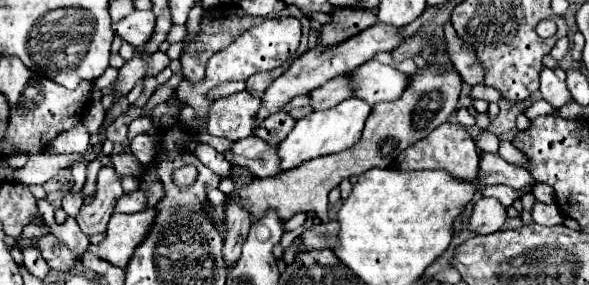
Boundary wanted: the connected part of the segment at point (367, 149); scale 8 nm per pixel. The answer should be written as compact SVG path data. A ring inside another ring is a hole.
M444 39L434 41L432 53L434 53L434 63L428 63L424 69L418 69L416 73L410 75L410 81L404 93L398 97L398 101L378 103L376 107L372 107L364 133L356 145L334 155L312 159L304 163L300 169L292 169L292 171L286 171L268 179L254 179L252 183L242 185L236 193L236 201L240 201L244 209L248 209L252 221L262 219L268 213L268 209L272 209L276 211L280 221L288 221L296 213L314 211L326 223L328 221L328 215L326 215L328 193L334 187L338 187L342 179L358 177L372 167L390 167L406 147L428 137L438 125L446 123L448 117L456 111L462 81L460 81L458 71L454 69L454 63L448 55Z

